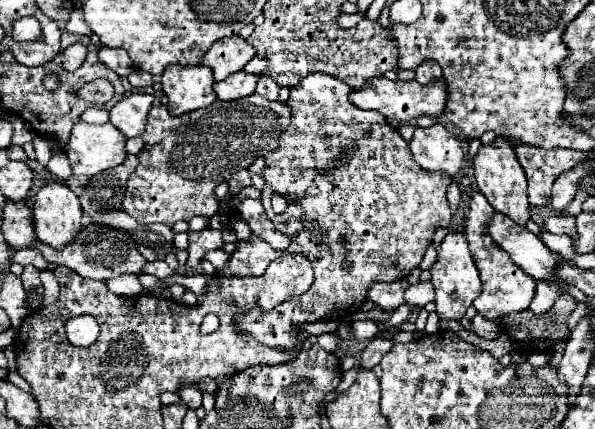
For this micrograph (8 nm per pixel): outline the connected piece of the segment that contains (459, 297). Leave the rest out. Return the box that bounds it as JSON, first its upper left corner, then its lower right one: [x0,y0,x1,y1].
[431,231,481,319]

